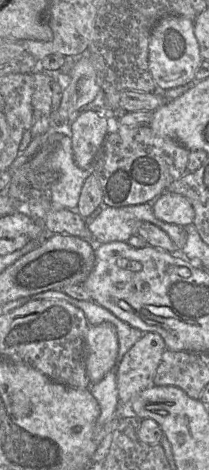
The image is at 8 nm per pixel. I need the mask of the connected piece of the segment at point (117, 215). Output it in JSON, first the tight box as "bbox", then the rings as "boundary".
{"bbox":[88,203,182,245],"boundary":[[[152,203],[110,207],[101,206],[98,216],[88,225],[94,244],[125,241],[135,235],[135,222],[150,222],[164,232],[177,245],[181,238],[182,227],[163,222],[153,214]]]}

